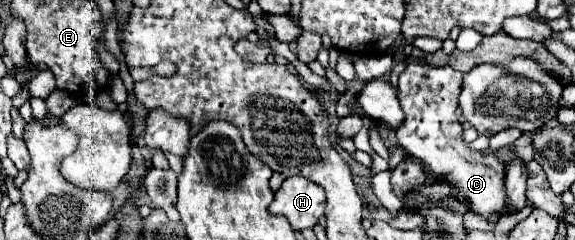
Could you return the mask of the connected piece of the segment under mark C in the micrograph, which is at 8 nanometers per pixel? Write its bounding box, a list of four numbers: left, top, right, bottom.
[396,62,510,220]

